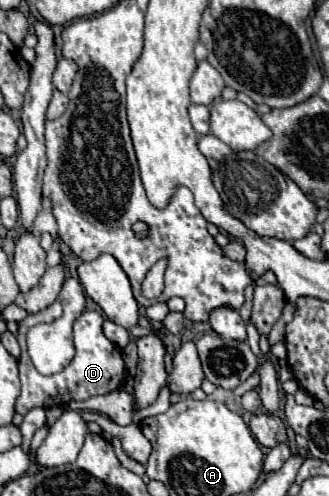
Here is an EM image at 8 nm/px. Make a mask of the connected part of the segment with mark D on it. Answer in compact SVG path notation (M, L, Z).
M55 300L47 310L27 316L25 320L21 320L19 326L19 346L21 346L21 358L19 358L19 378L21 378L21 394L17 398L17 412L21 416L25 416L31 408L49 408L49 406L61 406L63 402L69 400L87 400L91 396L97 394L109 394L111 390L117 390L121 386L121 380L125 376L125 368L123 368L123 358L121 358L121 350L109 342L101 330L103 324L103 316L95 310L85 310L73 324L73 340L75 340L75 356L69 362L67 368L63 368L57 374L51 376L43 376L35 370L29 354L27 354L27 330L37 326L37 324L49 324L53 320L57 320L63 314L61 302Z

